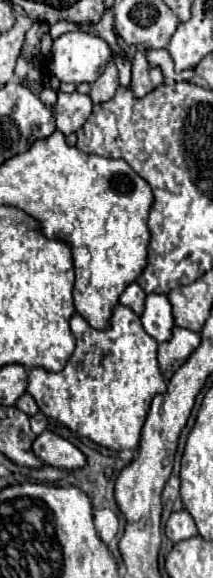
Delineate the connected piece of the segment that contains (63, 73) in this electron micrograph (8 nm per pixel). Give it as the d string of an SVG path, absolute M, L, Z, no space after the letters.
M73 30L73 32L65 32L59 38L53 40L53 48L51 48L51 58L43 60L43 72L47 72L49 76L59 78L61 82L73 82L73 84L81 84L81 82L95 82L97 76L103 72L105 64L111 60L111 48L107 46L105 40L101 40L99 36L91 34L91 32L83 32L83 30Z

